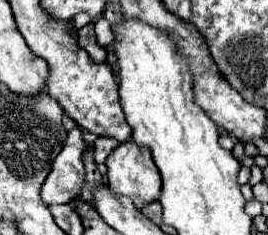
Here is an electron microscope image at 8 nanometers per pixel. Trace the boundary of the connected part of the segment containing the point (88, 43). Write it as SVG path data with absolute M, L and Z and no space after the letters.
M88 23L84 25L80 31L78 31L78 45L88 51L88 55L94 57L94 61L102 61L102 55L106 59L106 49L104 47L98 47L96 43L96 37L94 37L94 23Z

